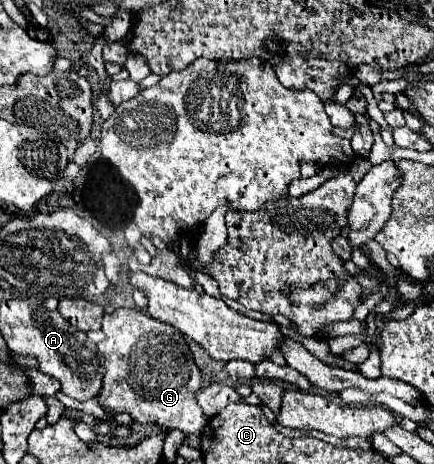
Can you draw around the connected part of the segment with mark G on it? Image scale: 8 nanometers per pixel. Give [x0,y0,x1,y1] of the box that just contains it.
[98,308,208,434]

